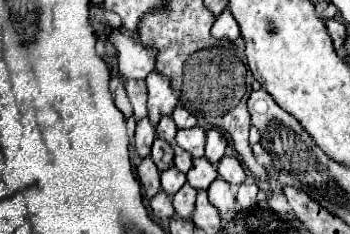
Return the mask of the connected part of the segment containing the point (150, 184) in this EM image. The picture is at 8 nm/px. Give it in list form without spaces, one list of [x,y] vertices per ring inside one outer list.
[[[146,156],[146,158],[138,164],[136,174],[138,174],[138,182],[140,182],[142,188],[144,188],[146,200],[154,198],[154,194],[160,192],[160,172],[158,172],[158,168],[154,166],[154,162],[152,162],[150,156]]]

